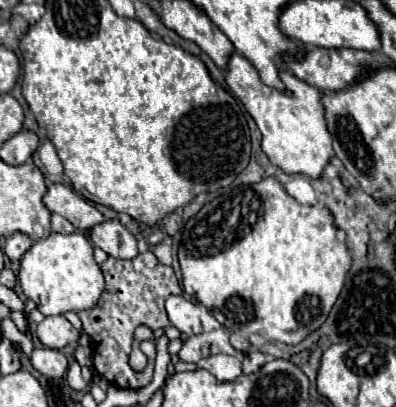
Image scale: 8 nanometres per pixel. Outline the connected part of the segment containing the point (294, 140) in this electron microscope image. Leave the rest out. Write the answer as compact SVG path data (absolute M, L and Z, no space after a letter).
M237 52L229 56L225 68L225 82L231 92L243 102L251 118L257 122L263 134L263 152L269 156L269 160L287 174L307 174L309 178L319 178L323 166L333 156L331 134L325 126L325 112L321 110L319 102L321 94L319 90L315 90L307 82L301 82L287 70L281 70L279 76L289 94L265 86L259 80L259 74L251 66L251 62Z

